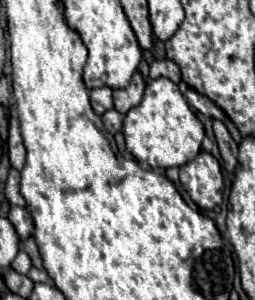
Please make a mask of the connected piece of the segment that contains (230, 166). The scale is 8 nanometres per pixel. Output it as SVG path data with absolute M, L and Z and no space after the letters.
M213 121L213 129L215 129L215 137L217 137L217 145L219 145L223 165L227 169L227 173L233 175L235 167L237 167L237 143L231 139L227 127L221 121Z

